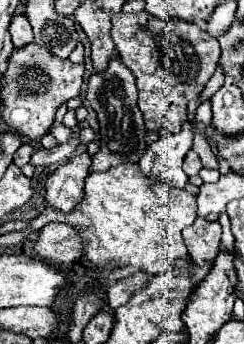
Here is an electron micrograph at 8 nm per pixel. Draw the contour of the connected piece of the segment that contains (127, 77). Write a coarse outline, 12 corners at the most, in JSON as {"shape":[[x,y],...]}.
{"shape":[[112,56],[88,78],[100,122],[90,174],[146,150],[134,74]]}

